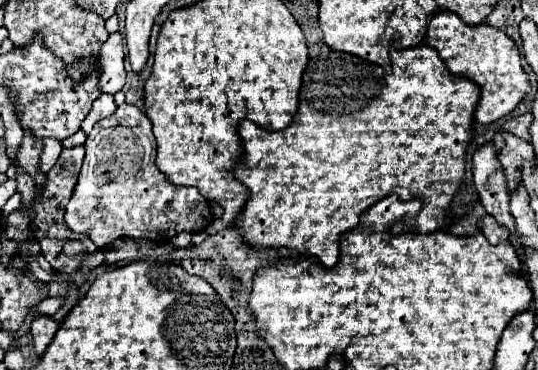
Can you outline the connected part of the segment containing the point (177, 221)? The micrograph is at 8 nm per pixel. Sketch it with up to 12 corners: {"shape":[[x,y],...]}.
{"shape":[[122,104],[86,138],[66,206],[100,250],[212,224],[156,168],[152,122]]}

